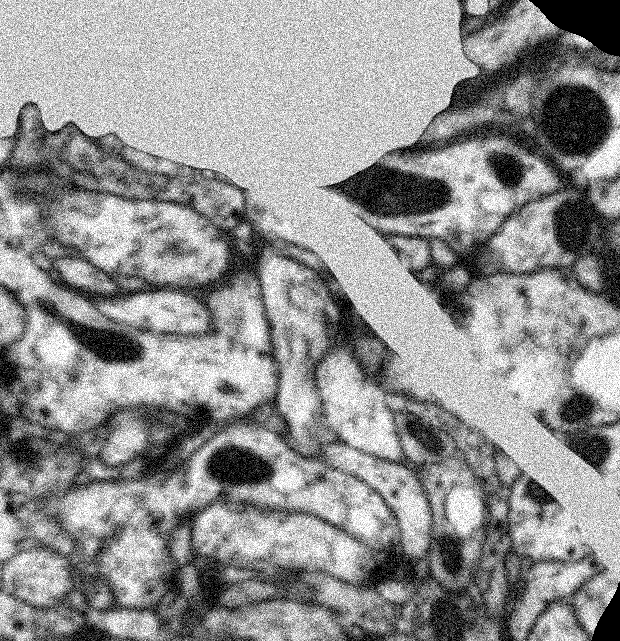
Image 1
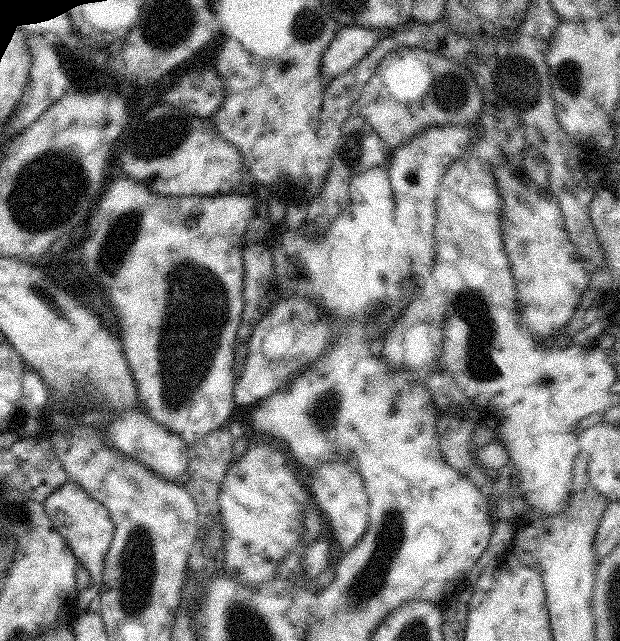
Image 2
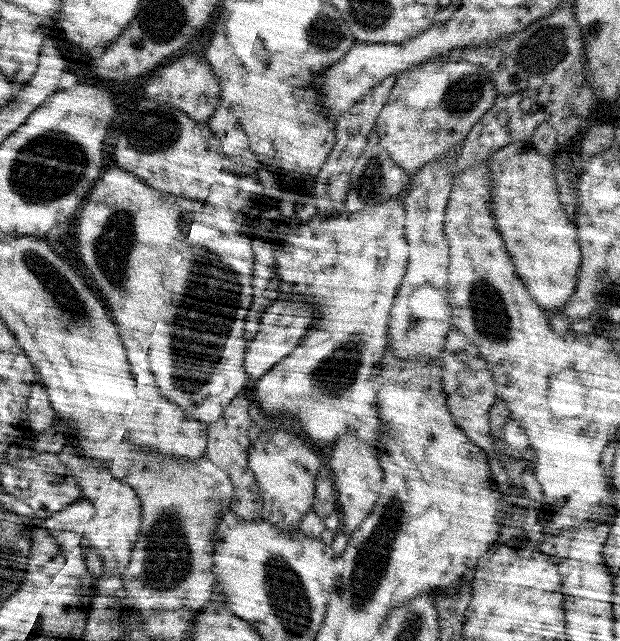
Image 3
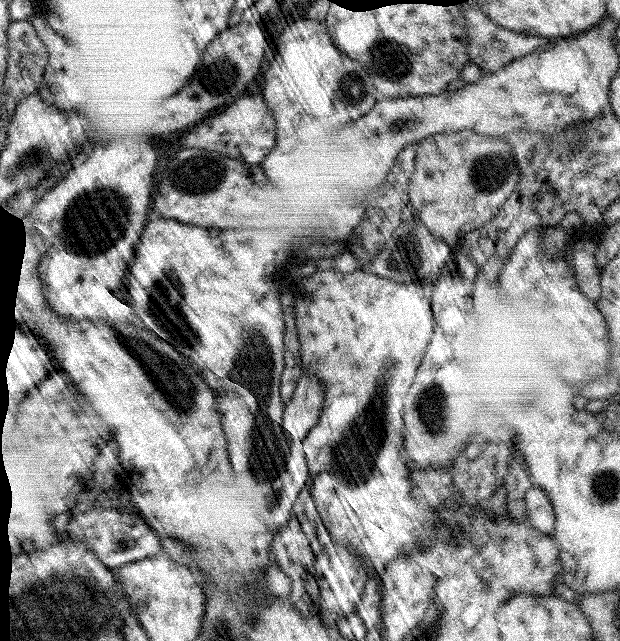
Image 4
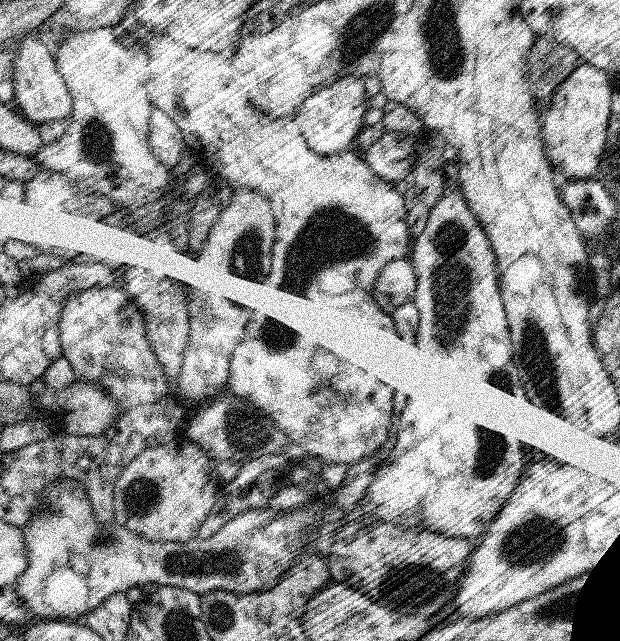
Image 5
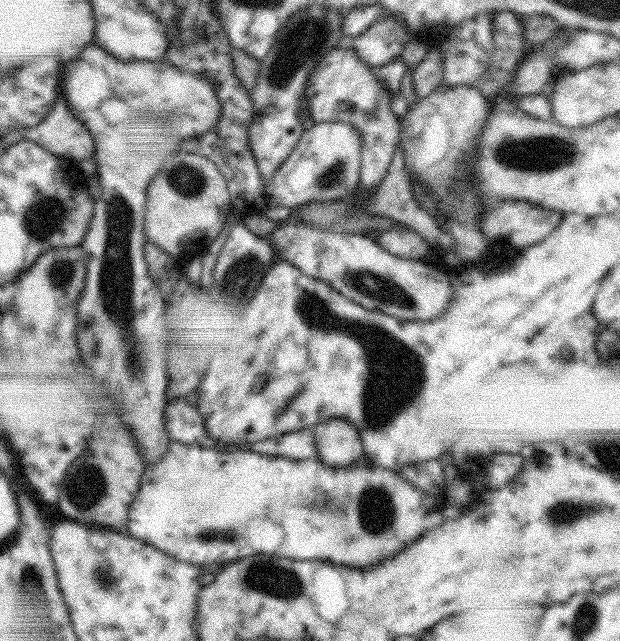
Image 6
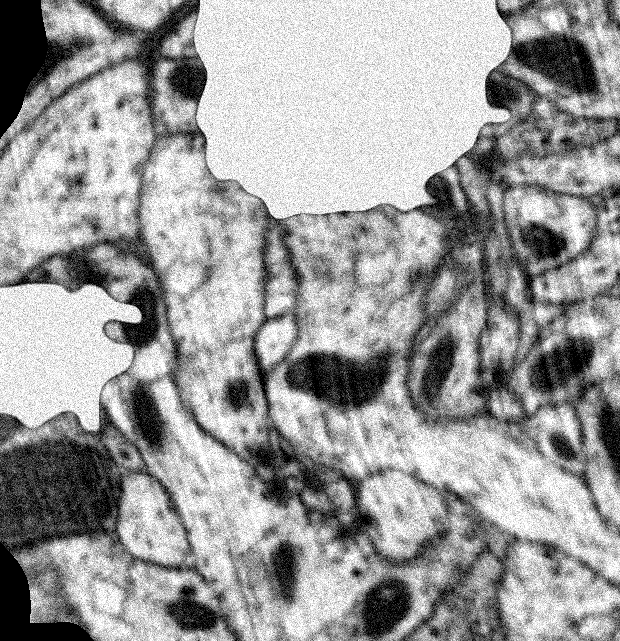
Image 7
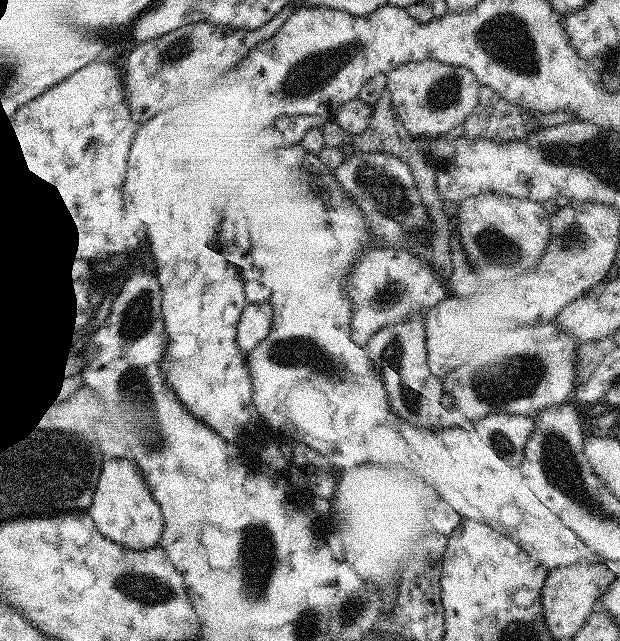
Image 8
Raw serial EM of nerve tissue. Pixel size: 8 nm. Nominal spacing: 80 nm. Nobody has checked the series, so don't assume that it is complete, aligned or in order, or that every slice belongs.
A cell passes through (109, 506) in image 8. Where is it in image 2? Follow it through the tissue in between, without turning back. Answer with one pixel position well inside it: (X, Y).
(87, 526)

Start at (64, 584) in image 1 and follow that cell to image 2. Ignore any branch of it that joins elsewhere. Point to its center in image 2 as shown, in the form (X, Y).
(599, 450)

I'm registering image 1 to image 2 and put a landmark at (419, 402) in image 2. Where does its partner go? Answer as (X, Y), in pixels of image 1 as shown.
(220, 403)

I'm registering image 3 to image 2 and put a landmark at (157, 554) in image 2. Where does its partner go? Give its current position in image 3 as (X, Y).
(193, 521)

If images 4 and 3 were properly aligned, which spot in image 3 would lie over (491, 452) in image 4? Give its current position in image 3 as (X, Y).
(469, 378)

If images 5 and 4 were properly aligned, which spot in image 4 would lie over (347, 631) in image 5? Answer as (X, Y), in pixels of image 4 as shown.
(240, 126)

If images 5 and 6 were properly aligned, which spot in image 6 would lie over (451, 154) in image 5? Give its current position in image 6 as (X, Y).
(463, 515)

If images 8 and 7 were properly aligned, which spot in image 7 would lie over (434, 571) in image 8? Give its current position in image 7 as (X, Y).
(477, 587)

